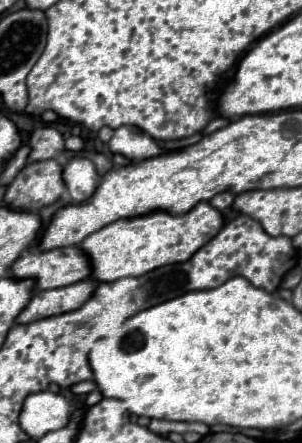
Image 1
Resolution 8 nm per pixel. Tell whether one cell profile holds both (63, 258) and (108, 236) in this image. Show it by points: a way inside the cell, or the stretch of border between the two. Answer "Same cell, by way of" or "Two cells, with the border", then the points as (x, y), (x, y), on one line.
Two cells, with the border (79, 246), (83, 250), (83, 253), (89, 258), (89, 265), (91, 266), (91, 274), (89, 275), (89, 278)

